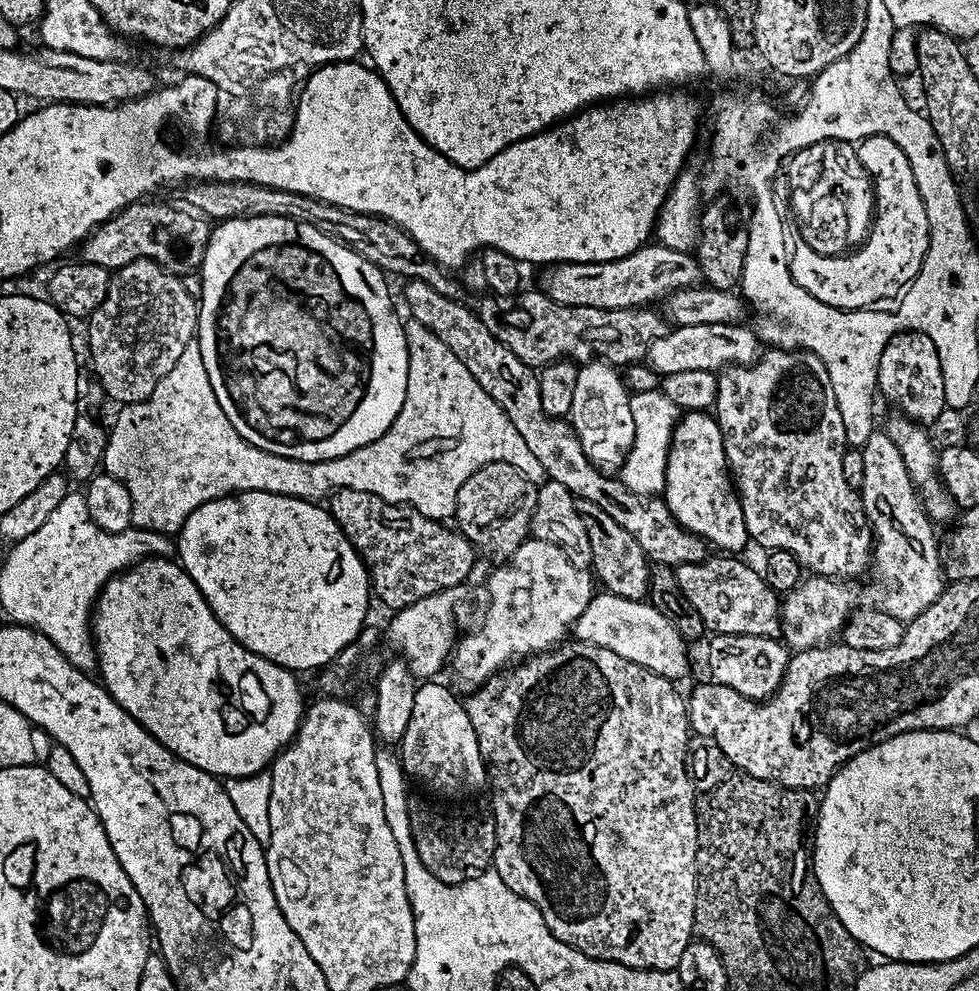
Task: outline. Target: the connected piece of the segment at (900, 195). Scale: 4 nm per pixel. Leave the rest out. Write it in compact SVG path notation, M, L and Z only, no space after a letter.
M869 136L859 141L858 151L874 185L876 209L867 240L859 248L839 256L822 254L801 239L790 248L792 281L818 298L818 302L850 312L884 310L903 301L917 283L932 241L931 222L916 181L916 170L903 150L890 138Z

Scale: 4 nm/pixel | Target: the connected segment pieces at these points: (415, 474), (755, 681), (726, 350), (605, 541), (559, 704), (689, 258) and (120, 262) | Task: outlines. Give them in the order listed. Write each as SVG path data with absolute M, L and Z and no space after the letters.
M414 319L407 321L404 336L408 340L408 397L404 400L404 409L381 440L354 450L349 456L319 460L315 464L275 456L246 442L246 438L234 430L224 409L221 393L218 388L216 393L203 358L192 356L183 361L171 381L172 389L164 397L161 395L119 409L121 412L116 420L116 429L112 428L108 437L103 467L108 474L120 479L133 496L135 523L151 532L165 534L179 533L190 514L194 514L203 504L242 492L273 492L320 502L323 496L328 498L342 488L349 488L374 494L388 504L406 504L419 510L429 520L448 522L456 515L460 491L488 464L509 464L529 480L539 481L545 473L538 458L530 452L530 446L526 446L522 434L514 428L498 402L486 394L474 374L466 370L464 363L434 333Z
M750 634L713 635L711 639L708 644L708 668L715 683L730 686L730 690L738 690L738 694L757 702L767 701L780 688L790 652L779 639Z
M707 324L706 326L673 327L650 348L647 363L661 377L678 374L682 370L716 372L729 366L747 366L756 363L762 355L762 343L751 327L739 324Z
M581 503L580 512L586 522L590 561L592 560L595 579L599 583L601 580L609 593L643 601L652 586L652 568L642 546L638 546L636 539L625 528L618 526L618 522L614 522L614 518L606 514L606 510L593 504Z
M581 642L561 643L559 646L539 654L533 654L523 661L519 666L511 669L512 677L500 688L500 693L483 708L480 704L467 705L468 717L476 731L478 746L482 758L486 761L487 775L490 777L490 788L492 784L492 808L496 822L496 858L494 861L494 871L500 875L502 882L514 890L522 898L526 898L529 904L533 904L544 919L544 927L548 928L554 938L566 942L572 948L577 948L582 954L586 954L595 960L605 960L621 964L627 968L646 968L650 972L670 972L682 962L682 953L686 946L694 939L694 929L696 927L696 878L698 875L698 853L700 851L700 825L698 823L698 793L692 786L692 778L688 774L688 749L690 747L690 725L688 723L688 706L685 697L680 697L680 692L673 681L662 677L650 669L636 665L626 658L619 657L612 650L599 648L596 645Z
M650 242L634 254L621 260L611 260L601 264L557 264L547 269L548 276L539 277L538 284L547 291L549 298L566 306L594 306L595 308L642 308L655 305L655 300L680 292L683 288L695 288L701 283L700 262L691 251L683 252L668 248L659 242Z
M137 202L125 208L123 212L117 213L101 224L96 231L83 241L84 248L83 263L102 266L109 270L119 270L129 266L138 259L150 259L158 263L169 273L175 273L180 278L186 277L187 272L192 272L204 263L204 255L208 250L210 237L210 224L205 217L183 207L171 208L168 204L148 204L149 202Z

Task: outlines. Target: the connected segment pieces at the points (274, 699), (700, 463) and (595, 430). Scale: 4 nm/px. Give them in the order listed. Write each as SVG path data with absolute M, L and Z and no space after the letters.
M153 558L141 561L139 564L112 577L107 587L100 592L100 598L96 601L92 618L92 634L96 646L96 658L98 661L98 676L108 693L111 694L149 734L162 746L166 746L177 756L179 760L190 762L198 766L198 770L208 772L217 778L235 778L238 776L257 776L265 771L272 761L288 747L296 738L296 732L300 729L300 721L304 719L306 711L306 699L300 693L300 684L297 673L290 668L283 668L258 654L254 654L246 646L242 646L218 622L218 618L212 613L212 608L206 602L206 598L198 590L198 586L188 577L188 571L172 558Z
M690 412L683 417L672 438L672 453L666 456L666 483L662 499L676 521L711 545L724 544L723 551L740 554L750 537L744 521L744 506L730 475L726 432L715 415Z
M587 361L580 369L575 394L574 412L578 418L574 422L583 449L592 463L606 474L615 473L624 466L640 430L630 390L623 375L617 372L613 365L604 361Z

